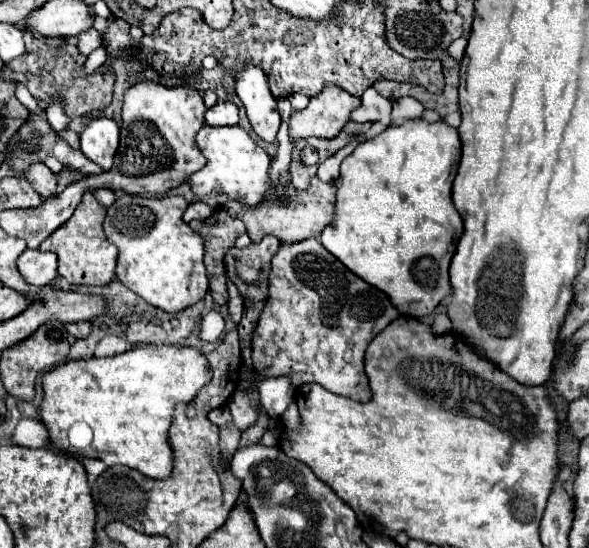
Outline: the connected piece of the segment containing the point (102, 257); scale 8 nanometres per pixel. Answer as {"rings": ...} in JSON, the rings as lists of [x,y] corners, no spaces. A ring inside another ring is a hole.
{"rings":[[[86,192],[74,215],[54,231],[42,245],[42,251],[54,251],[58,255],[58,273],[72,285],[98,285],[104,287],[114,279],[118,249],[108,243],[102,223],[104,223],[106,207],[102,207],[92,192]]]}

